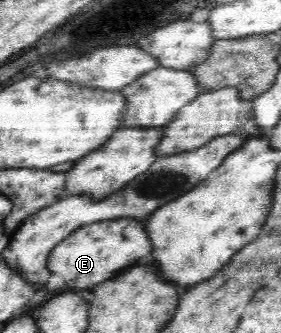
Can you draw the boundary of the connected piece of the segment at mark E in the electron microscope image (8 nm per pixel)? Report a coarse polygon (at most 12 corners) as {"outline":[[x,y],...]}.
{"outline":[[134,219],[75,229],[46,269],[86,289],[148,257]]}

